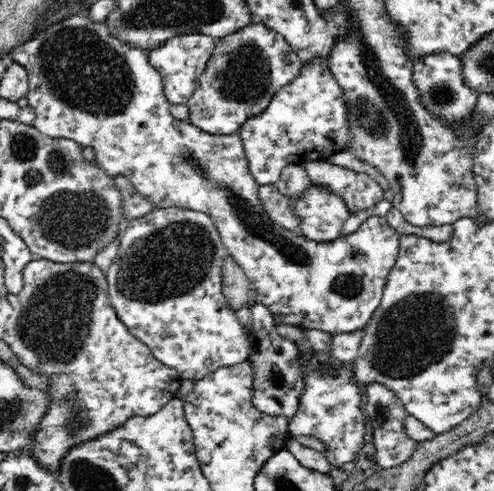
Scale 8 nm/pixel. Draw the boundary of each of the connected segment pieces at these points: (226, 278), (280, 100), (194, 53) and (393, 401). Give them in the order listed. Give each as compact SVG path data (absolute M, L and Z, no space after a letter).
M230 255L224 260L222 278L222 292L229 307L236 312L242 310L251 284L242 267Z
M314 58L308 64L303 64L300 74L291 80L290 84L276 90L266 110L247 119L237 132L242 137L245 157L254 180L259 185L274 185L285 166L310 161L328 161L330 155L347 150L346 146L350 140L349 127L344 91L331 73L328 59Z
M182 34L166 40L162 46L148 51L149 63L162 75L163 93L172 105L187 104L199 86L199 78L206 68L215 47L215 39L204 34Z
M368 384L363 387L363 401L361 410L370 416L370 426L373 428L373 442L376 448L376 467L378 469L390 469L402 466L406 460L410 460L418 442L412 440L405 429L405 417L408 416L402 402L396 394L386 388L384 384Z

